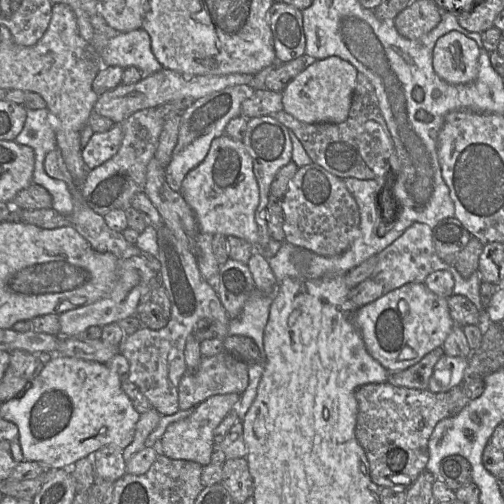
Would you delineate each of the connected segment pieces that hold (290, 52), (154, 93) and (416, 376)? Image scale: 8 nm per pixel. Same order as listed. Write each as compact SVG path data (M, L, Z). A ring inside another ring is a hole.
M274 2L268 10L268 21L273 35L277 61L286 63L305 54L306 37L301 10L283 2Z
M163 68L151 75L143 77L134 84L122 84L99 95L93 112L108 117L115 124L124 122L133 113L176 100L196 100L226 87L249 84L254 75L233 73L227 75L189 76Z
M438 347L426 354L418 363L401 371L390 372L388 382L395 386L415 389L428 389L429 380L444 349Z

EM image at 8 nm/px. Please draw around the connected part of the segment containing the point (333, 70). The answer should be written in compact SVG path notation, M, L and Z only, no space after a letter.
M338 56L318 59L300 72L281 92L283 110L304 123L340 123L347 119L358 71Z

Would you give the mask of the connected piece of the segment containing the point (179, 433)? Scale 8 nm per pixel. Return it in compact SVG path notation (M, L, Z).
M236 393L214 395L199 403L191 415L168 425L160 438L163 453L171 459L194 461L201 466L211 463L215 428L237 407L241 396Z

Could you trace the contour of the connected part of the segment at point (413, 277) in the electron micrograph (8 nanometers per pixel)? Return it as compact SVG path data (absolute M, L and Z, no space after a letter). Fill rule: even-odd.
M415 222L391 245L377 254L378 262L371 278L383 286L384 294L407 283L425 282L426 277L437 270L449 269L449 265L437 255L432 238L432 228Z

